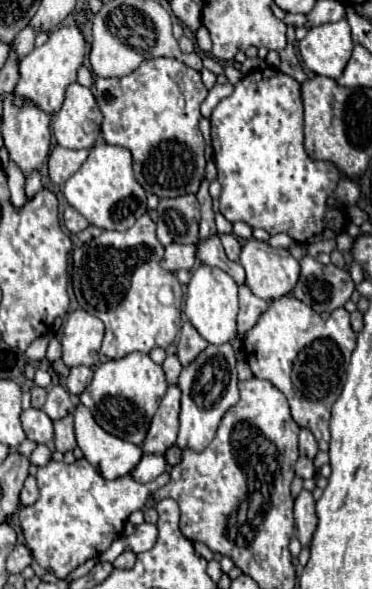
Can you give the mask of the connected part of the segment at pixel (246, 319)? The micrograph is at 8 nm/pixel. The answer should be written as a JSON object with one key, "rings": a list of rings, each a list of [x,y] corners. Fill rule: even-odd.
{"rings":[[[245,284],[239,286],[239,318],[237,318],[237,338],[245,336],[245,330],[251,330],[257,324],[257,318],[269,308],[267,300],[257,298]]]}

